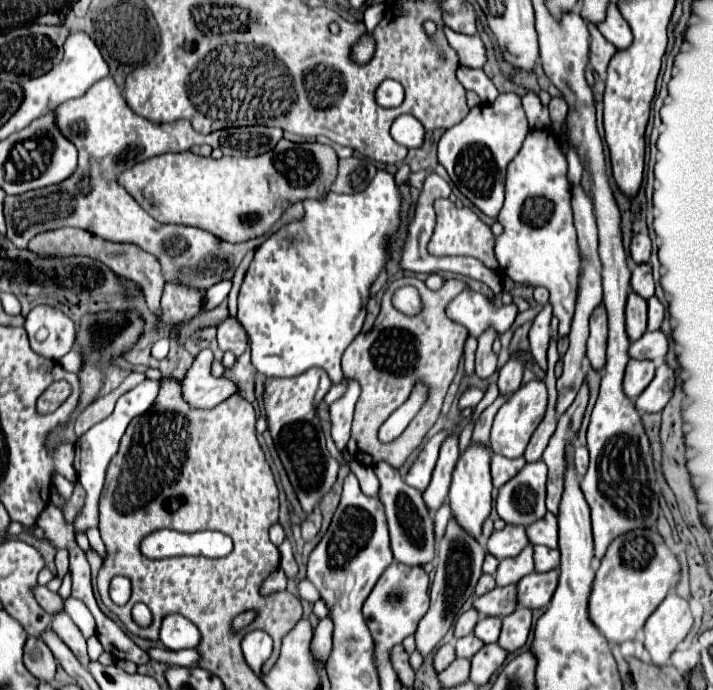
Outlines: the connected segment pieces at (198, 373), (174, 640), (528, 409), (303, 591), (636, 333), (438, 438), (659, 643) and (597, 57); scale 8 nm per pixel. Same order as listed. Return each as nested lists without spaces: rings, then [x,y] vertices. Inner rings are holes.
[[[203,349],[196,355],[194,365],[182,379],[184,399],[192,407],[212,409],[218,403],[226,401],[234,393],[238,393],[238,385],[226,377],[214,377],[212,374],[213,352]]]
[[[166,615],[166,619],[162,619],[162,627],[160,627],[160,641],[170,651],[198,647],[200,631],[182,615]]]
[[[534,379],[526,385],[522,385],[514,395],[508,397],[508,403],[504,403],[494,417],[494,425],[492,425],[492,431],[490,431],[492,451],[498,453],[498,455],[504,455],[508,459],[522,457],[532,433],[536,431],[536,427],[544,419],[546,409],[548,409],[548,391],[546,391],[544,381]]]
[[[308,579],[300,581],[300,583],[298,583],[298,589],[300,589],[300,597],[302,597],[302,599],[306,599],[306,601],[310,601],[310,603],[316,603],[316,601],[320,599],[318,589],[316,589],[316,587],[312,587],[312,583],[310,583]]]
[[[634,291],[628,293],[626,303],[626,333],[630,341],[636,341],[646,333],[646,299],[634,295]]]
[[[440,431],[436,433],[420,451],[420,457],[416,459],[416,463],[410,467],[408,475],[406,475],[406,483],[418,491],[426,491],[426,487],[430,485],[430,475],[434,471],[434,463],[438,461],[438,451],[442,447],[442,443],[446,441],[446,435],[450,431]]]
[[[670,593],[644,625],[644,647],[652,663],[662,667],[670,661],[676,645],[690,633],[692,613],[688,601]]]
[[[588,23],[588,31],[590,31],[590,65],[604,79],[606,65],[616,53],[616,47],[604,39],[604,35],[594,27],[594,23]]]

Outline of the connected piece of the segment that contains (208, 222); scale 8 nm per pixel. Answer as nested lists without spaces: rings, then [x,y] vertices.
[[[282,139],[276,149],[264,153],[264,155],[258,155],[258,157],[222,157],[222,159],[212,159],[212,157],[200,157],[200,155],[194,155],[190,151],[186,153],[164,153],[164,155],[158,155],[158,157],[152,157],[152,159],[146,159],[142,163],[136,163],[132,169],[124,171],[118,179],[126,191],[130,191],[130,195],[136,197],[136,201],[144,207],[144,211],[148,211],[156,221],[162,221],[162,223],[180,223],[180,225],[194,225],[194,227],[200,227],[200,229],[206,229],[210,233],[214,233],[216,237],[220,239],[226,239],[226,241],[248,241],[248,239],[256,239],[260,235],[266,235],[274,223],[282,217],[282,213],[286,211],[286,207],[294,205],[296,201],[304,201],[304,199],[324,199],[328,193],[330,193],[330,187],[332,183],[336,181],[336,175],[338,175],[338,155],[336,151],[330,147],[330,145],[320,145],[320,143],[292,143],[292,141],[286,141]]]

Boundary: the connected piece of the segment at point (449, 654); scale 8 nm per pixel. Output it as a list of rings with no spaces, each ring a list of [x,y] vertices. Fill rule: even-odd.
[[[442,645],[440,649],[438,649],[438,653],[434,655],[434,667],[436,667],[436,671],[444,671],[452,661],[456,659],[456,651],[454,651],[454,645]]]

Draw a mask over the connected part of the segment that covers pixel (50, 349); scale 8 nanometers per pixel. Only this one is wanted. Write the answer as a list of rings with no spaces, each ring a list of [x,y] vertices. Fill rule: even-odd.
[[[52,305],[34,307],[26,315],[24,327],[30,337],[30,347],[42,357],[60,359],[74,345],[74,321]]]

